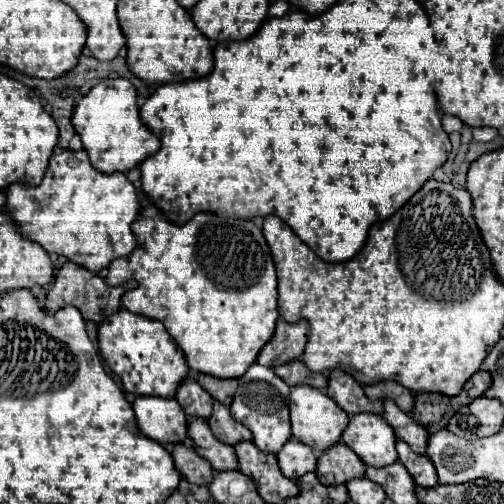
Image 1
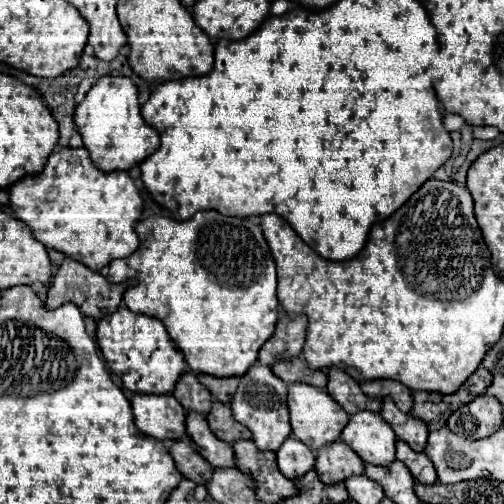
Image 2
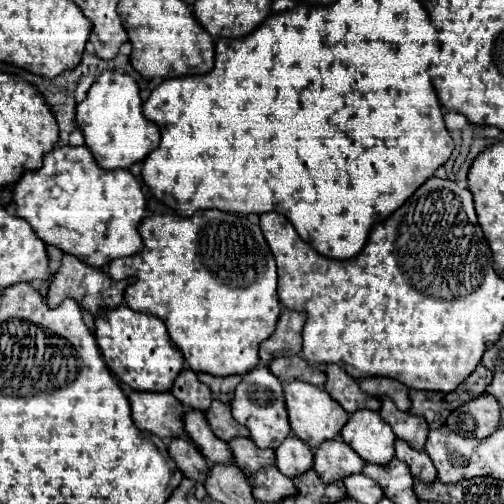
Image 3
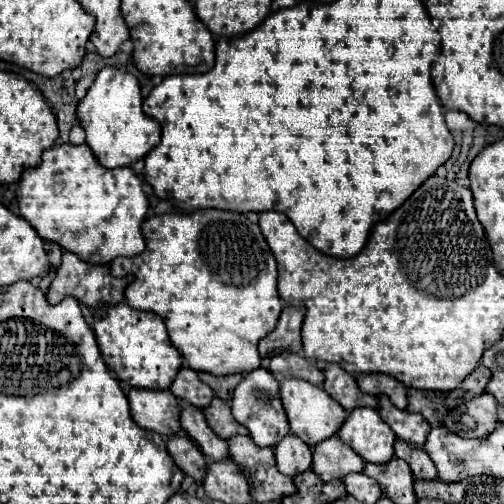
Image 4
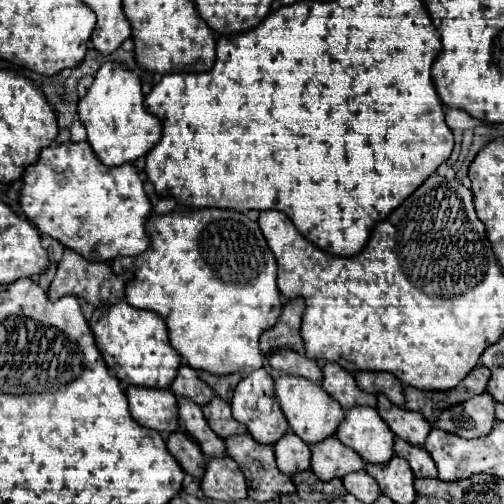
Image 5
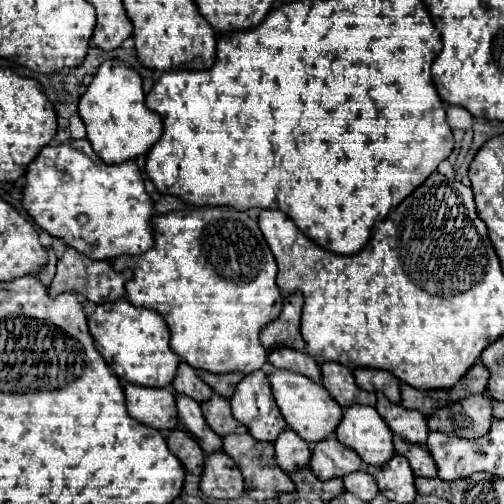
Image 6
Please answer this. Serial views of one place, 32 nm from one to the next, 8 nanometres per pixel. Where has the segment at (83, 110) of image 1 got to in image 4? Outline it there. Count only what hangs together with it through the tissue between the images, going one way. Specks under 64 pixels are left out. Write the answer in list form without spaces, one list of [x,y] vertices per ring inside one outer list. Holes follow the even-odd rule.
[[[106,66],[96,76],[88,94],[78,104],[78,124],[84,128],[86,144],[92,148],[96,160],[106,168],[130,166],[160,144],[160,124],[142,112],[138,80],[114,66]]]

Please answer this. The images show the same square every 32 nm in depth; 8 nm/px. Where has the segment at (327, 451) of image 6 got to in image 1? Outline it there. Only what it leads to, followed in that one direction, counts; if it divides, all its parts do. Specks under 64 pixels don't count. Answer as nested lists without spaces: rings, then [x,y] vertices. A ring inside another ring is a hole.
[[[342,442],[322,452],[316,468],[318,480],[326,486],[346,484],[348,480],[364,478],[364,472],[366,472],[366,466],[362,464],[362,460]]]

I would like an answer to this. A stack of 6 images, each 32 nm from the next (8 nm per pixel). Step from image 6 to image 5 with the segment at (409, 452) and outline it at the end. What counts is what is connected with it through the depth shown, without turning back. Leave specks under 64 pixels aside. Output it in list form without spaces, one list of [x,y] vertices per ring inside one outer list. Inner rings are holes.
[[[396,438],[394,440],[394,452],[396,452],[396,456],[408,460],[408,464],[410,464],[416,478],[438,478],[436,464],[424,448],[412,446],[412,444]]]

